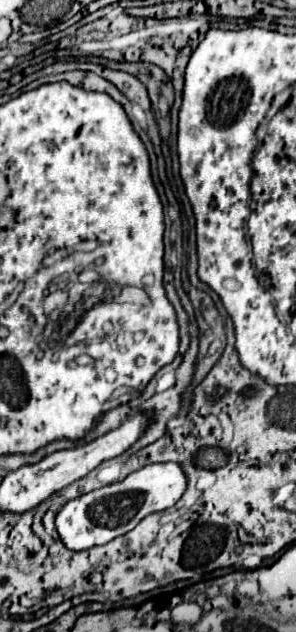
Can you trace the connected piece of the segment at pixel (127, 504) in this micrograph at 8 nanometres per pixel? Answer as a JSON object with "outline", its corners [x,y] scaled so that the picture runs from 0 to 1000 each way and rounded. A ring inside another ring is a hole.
{"outline":[[[598,731],[503,734],[436,750],[409,763],[348,769],[253,791],[233,791],[213,801],[213,807],[193,813],[193,823],[186,823],[193,842],[233,870],[253,870],[253,873],[301,870],[314,864],[361,861],[409,845],[429,845],[497,813],[578,804],[618,785],[625,775],[632,775],[632,753]]]}

